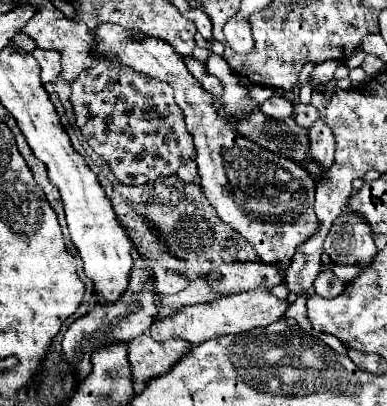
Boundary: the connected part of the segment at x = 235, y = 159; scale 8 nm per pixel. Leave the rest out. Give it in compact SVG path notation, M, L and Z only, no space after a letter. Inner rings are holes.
M99 24L93 30L93 40L99 54L173 86L175 102L183 110L187 130L195 140L195 162L207 200L219 218L255 248L261 262L289 264L293 252L319 228L315 216L315 180L307 168L301 162L275 156L271 150L241 136L215 108L215 96L191 76L167 42L153 36L137 36L119 24Z

